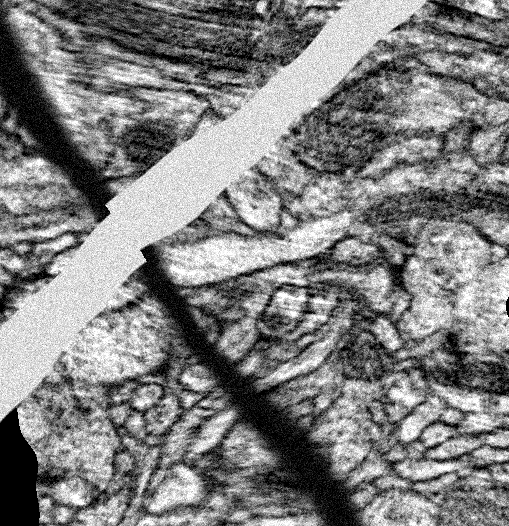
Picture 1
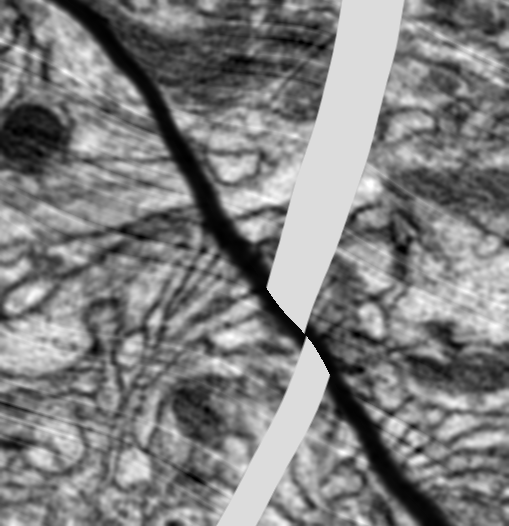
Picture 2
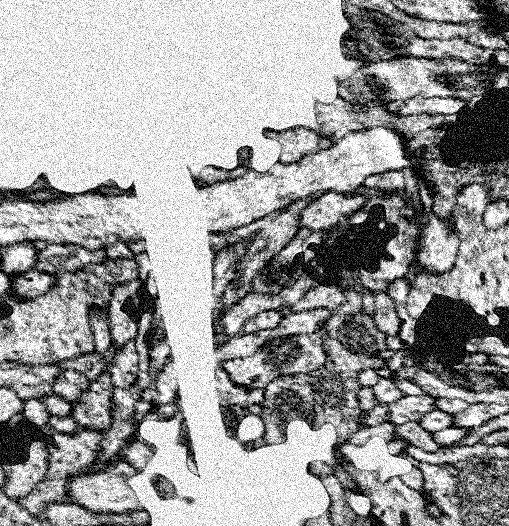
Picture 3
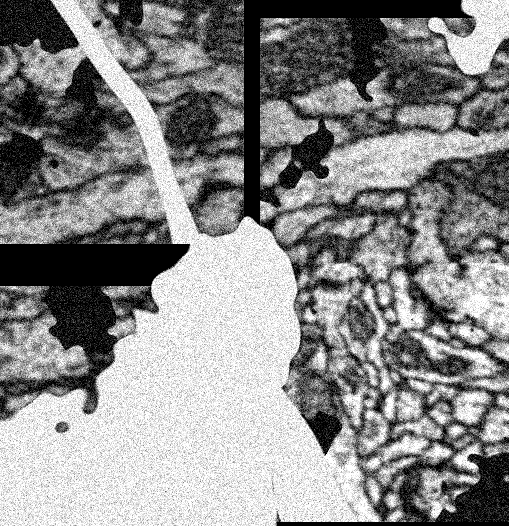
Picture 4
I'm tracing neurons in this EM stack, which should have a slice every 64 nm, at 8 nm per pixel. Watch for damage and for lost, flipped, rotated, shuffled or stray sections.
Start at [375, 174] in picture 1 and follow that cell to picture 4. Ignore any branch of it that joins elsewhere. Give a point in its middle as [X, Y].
[443, 117]

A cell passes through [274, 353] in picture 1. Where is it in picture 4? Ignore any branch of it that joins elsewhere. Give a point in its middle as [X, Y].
[339, 268]

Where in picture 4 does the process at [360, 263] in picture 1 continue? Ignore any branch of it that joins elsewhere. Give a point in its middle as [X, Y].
[396, 200]

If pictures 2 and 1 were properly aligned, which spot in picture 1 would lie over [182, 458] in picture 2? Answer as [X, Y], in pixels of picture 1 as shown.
[267, 469]

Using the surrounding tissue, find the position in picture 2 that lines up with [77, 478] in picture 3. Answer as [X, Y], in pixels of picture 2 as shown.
[108, 454]

